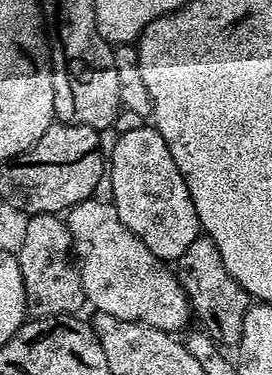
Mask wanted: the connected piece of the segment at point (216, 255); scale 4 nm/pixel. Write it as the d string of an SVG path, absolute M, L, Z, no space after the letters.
M200 234L184 254L176 262L176 275L180 286L186 291L186 301L195 321L199 320L201 331L209 334L219 345L237 345L240 338L240 326L244 326L244 314L249 310L252 297L245 292L228 274L228 266L224 266L224 258L220 258L220 250L210 241L210 237Z

